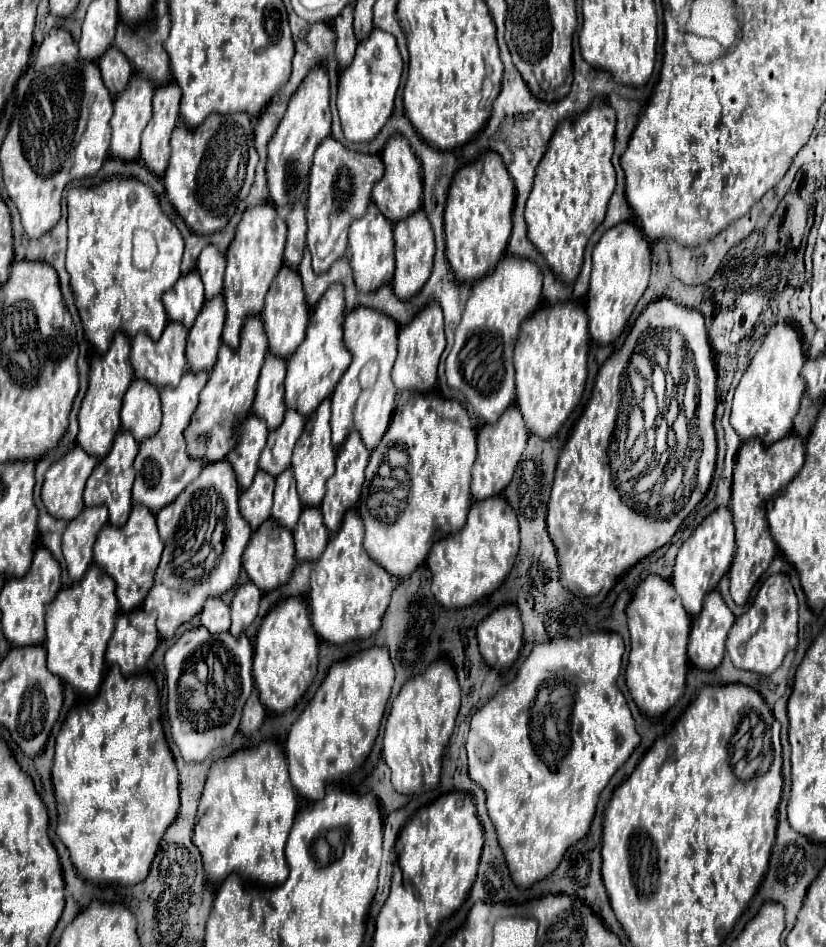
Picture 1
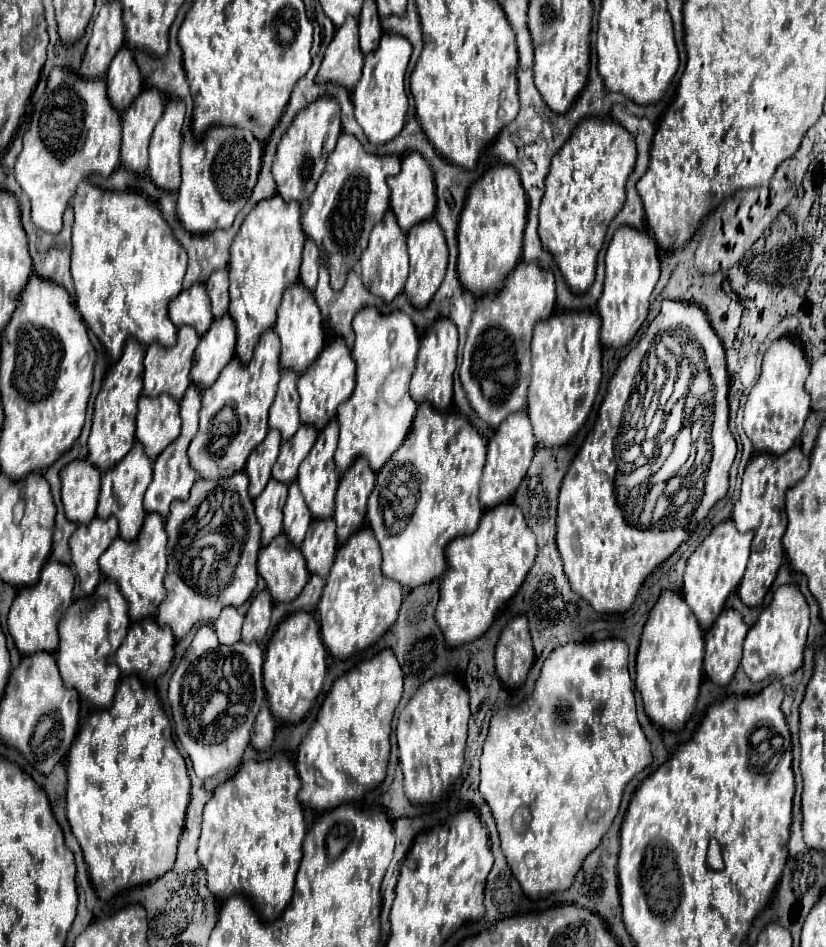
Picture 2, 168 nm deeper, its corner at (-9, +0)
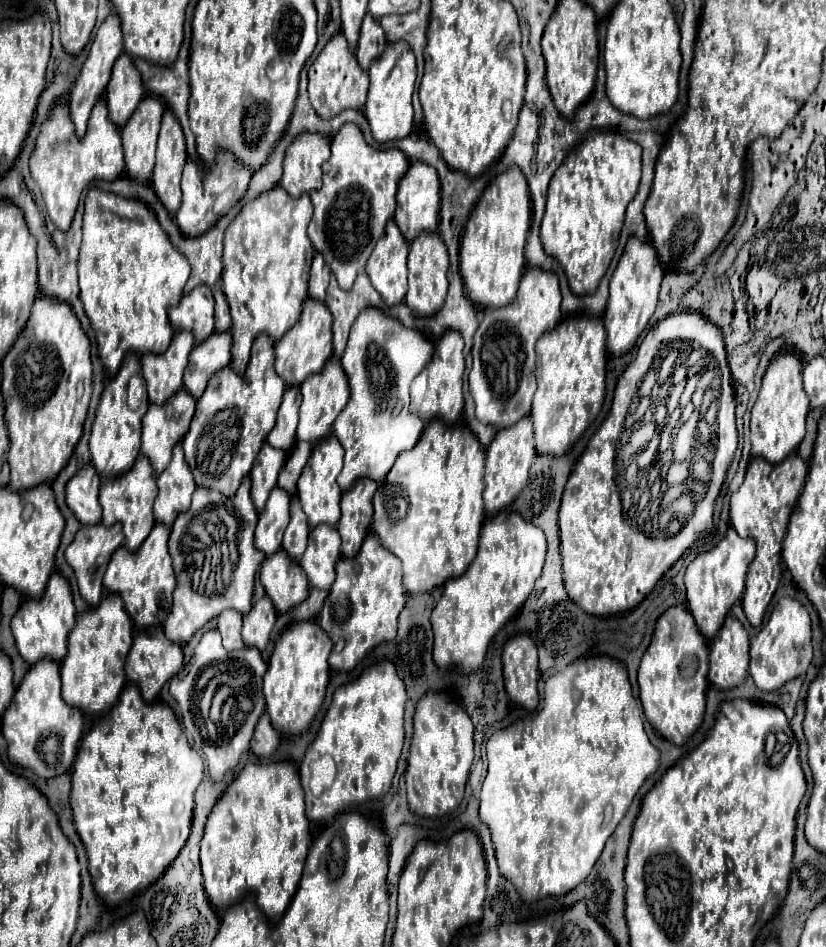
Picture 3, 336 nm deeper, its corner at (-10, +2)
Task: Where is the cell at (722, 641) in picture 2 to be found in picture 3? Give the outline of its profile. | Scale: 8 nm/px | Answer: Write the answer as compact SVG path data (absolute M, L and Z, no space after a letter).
M729 616L711 642L709 682L717 690L729 690L745 682L749 668L749 634L743 624Z

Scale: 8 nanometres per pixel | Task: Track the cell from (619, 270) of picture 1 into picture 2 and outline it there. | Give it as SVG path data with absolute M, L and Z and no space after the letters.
M620 226L614 232L606 252L604 292L598 300L598 312L602 316L600 340L604 346L622 348L636 336L638 328L648 316L650 294L658 278L660 278L660 260L656 242L646 232L640 232L632 226Z

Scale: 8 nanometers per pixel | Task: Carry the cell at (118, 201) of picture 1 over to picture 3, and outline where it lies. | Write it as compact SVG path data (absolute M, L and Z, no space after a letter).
M97 188L89 190L79 254L79 286L85 314L97 336L99 358L111 376L117 374L129 352L141 356L147 352L161 354L169 348L173 328L167 320L167 308L179 304L189 272L187 258L173 248L145 204Z

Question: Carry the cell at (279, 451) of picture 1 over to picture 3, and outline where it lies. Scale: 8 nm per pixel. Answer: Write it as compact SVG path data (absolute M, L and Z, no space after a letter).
M297 442L285 462L285 468L281 468L277 488L285 490L289 496L297 494L297 480L305 468L305 460L309 460L309 452L311 452L309 442Z

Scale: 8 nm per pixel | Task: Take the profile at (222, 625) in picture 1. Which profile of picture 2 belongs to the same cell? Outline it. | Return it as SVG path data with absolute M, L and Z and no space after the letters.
M226 606L220 616L214 620L214 630L218 634L218 640L222 644L232 644L240 640L240 630L242 630L242 614L238 614L236 608Z

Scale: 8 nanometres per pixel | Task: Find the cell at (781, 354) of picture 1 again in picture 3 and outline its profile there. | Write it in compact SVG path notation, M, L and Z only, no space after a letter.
M779 354L771 360L759 398L751 410L751 456L761 456L771 464L779 464L793 454L805 436L805 418L809 412L809 396L801 382L801 364L793 354Z

